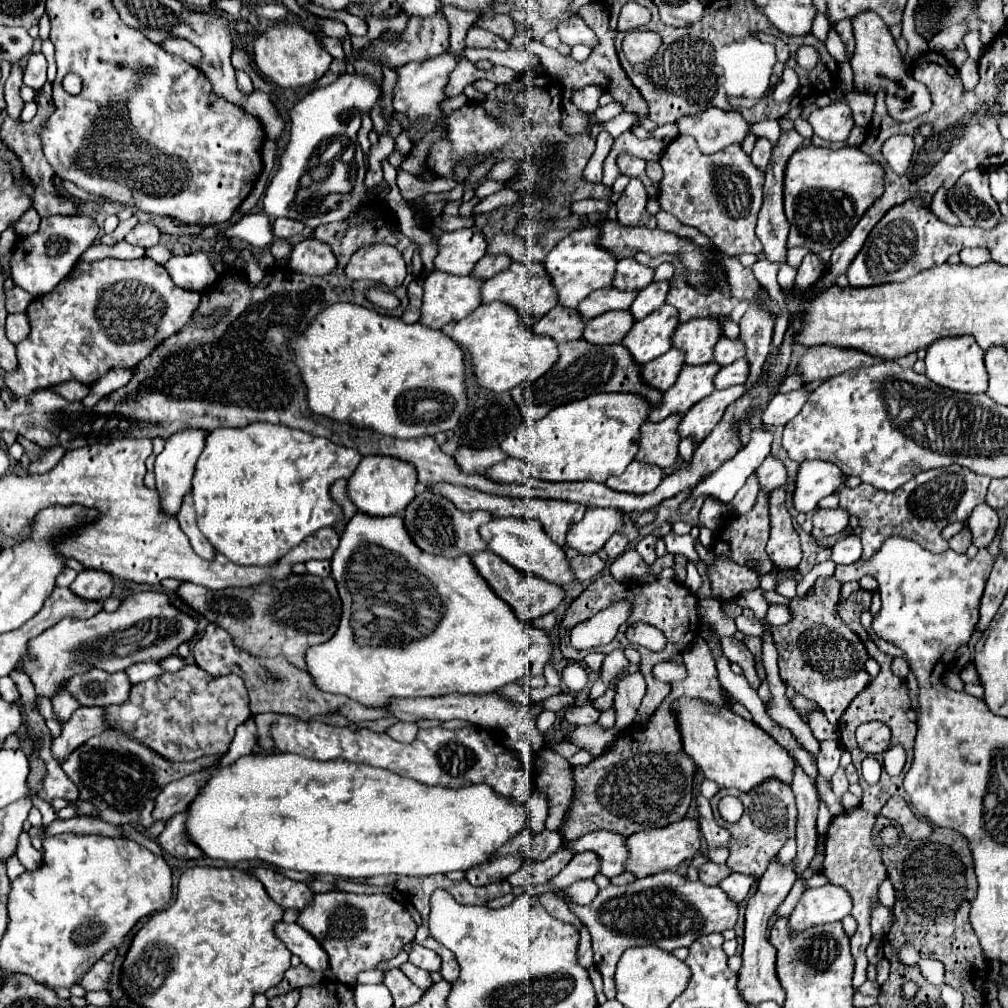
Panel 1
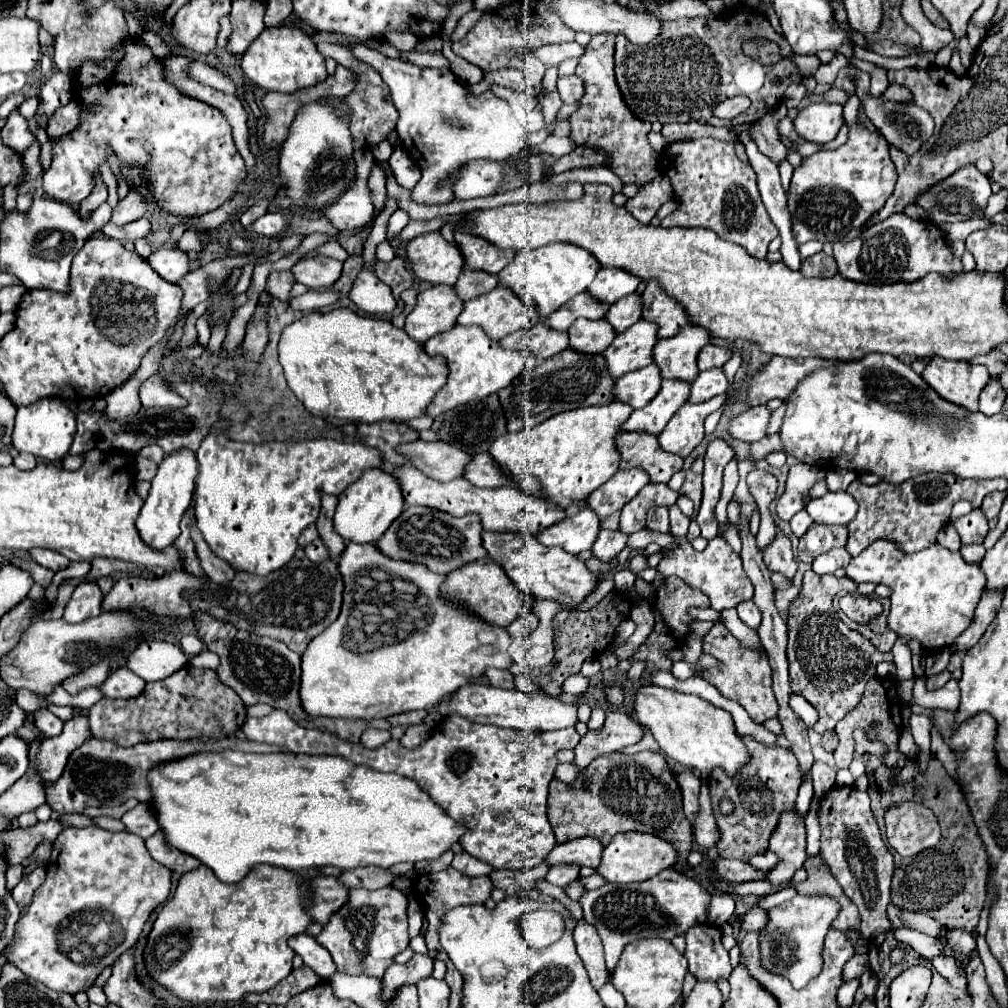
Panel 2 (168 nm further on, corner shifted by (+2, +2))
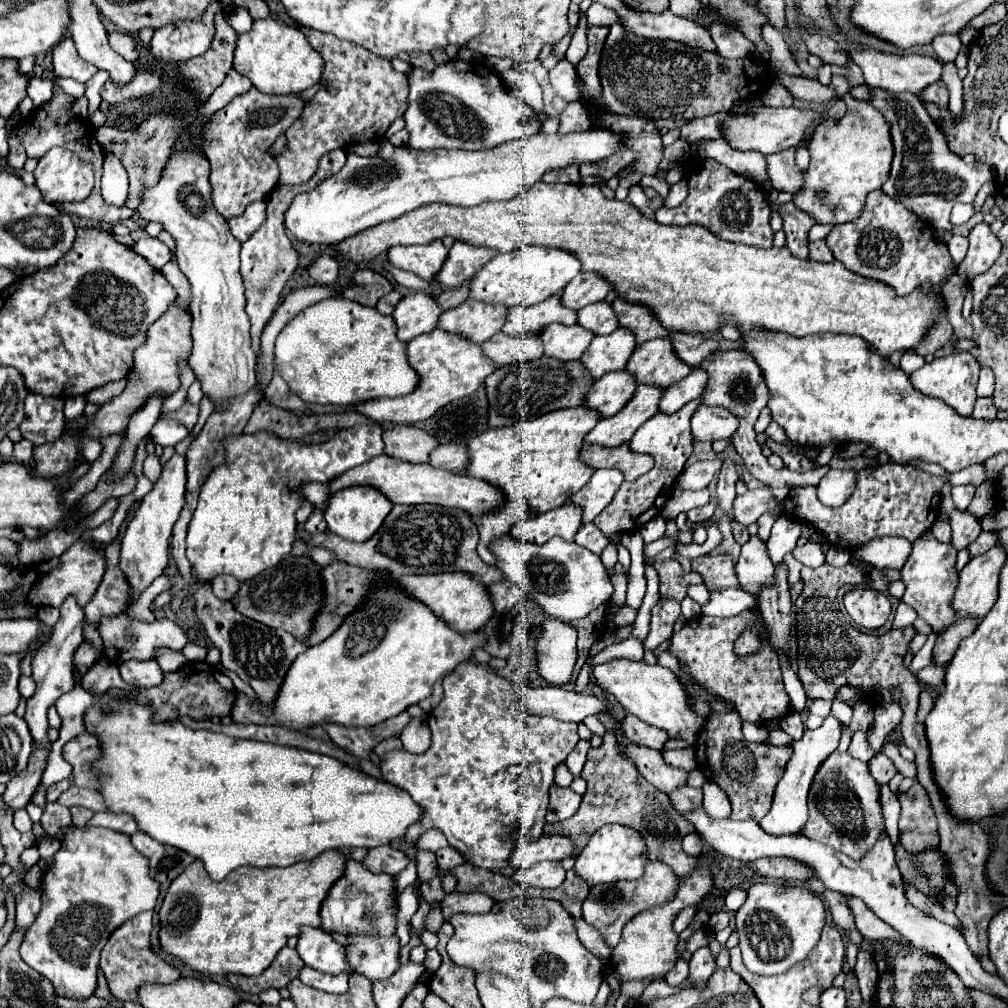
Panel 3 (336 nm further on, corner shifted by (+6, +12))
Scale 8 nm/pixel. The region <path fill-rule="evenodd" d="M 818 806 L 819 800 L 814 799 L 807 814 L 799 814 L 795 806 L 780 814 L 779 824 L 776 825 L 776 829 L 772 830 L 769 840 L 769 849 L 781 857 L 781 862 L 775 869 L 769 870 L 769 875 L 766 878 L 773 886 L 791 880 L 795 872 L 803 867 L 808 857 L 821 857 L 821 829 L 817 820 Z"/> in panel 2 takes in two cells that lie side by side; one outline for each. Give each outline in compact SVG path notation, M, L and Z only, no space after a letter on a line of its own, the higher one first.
M814 799L811 802L809 812L807 812L806 824L807 824L807 837L805 845L805 853L808 857L821 857L821 829L817 820L817 808L819 806L819 800Z
M792 806L780 814L779 824L772 830L769 849L781 857L781 862L775 869L769 870L766 878L773 886L791 880L807 859L806 818L807 814L799 814L795 806Z

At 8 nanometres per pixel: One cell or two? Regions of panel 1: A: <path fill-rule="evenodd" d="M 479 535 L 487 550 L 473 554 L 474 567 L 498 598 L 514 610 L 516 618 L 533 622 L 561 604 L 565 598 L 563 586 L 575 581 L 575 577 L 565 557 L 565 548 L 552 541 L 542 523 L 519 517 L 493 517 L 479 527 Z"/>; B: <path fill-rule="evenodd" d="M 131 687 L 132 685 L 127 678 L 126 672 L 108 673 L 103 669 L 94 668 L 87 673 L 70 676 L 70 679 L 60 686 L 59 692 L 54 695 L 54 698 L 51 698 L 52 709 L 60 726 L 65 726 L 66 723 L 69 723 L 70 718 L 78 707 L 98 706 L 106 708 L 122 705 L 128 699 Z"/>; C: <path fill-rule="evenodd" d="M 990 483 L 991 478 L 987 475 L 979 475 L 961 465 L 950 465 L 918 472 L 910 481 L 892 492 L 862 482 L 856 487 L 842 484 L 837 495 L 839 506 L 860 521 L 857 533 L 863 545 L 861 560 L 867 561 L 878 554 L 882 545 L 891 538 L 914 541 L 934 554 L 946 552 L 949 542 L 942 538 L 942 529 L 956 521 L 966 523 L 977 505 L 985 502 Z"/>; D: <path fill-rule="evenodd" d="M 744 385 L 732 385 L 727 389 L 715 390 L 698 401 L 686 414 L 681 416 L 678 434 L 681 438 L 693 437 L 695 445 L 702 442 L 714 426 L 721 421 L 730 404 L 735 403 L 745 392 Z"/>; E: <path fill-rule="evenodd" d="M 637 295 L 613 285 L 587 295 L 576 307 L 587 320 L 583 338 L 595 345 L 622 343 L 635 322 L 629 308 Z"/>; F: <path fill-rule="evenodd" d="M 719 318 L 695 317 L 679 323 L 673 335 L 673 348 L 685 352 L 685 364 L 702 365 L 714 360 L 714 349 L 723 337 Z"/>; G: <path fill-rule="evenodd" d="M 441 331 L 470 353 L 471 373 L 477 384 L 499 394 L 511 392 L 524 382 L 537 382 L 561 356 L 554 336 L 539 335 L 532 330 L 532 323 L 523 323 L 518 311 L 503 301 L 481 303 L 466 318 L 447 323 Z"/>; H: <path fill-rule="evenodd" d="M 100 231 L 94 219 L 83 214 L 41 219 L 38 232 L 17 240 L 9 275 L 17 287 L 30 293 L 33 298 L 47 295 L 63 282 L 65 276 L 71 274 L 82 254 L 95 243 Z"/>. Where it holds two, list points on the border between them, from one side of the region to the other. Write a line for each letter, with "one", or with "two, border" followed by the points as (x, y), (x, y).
A: two, border (486, 550), (498, 554), (511, 566), (519, 570), (533, 573), (562, 586)
B: two, border (59, 691), (64, 690), (80, 706)
C: one
D: one
E: two, border (628, 310), (608, 310), (586, 319)
F: one
G: one
H: one

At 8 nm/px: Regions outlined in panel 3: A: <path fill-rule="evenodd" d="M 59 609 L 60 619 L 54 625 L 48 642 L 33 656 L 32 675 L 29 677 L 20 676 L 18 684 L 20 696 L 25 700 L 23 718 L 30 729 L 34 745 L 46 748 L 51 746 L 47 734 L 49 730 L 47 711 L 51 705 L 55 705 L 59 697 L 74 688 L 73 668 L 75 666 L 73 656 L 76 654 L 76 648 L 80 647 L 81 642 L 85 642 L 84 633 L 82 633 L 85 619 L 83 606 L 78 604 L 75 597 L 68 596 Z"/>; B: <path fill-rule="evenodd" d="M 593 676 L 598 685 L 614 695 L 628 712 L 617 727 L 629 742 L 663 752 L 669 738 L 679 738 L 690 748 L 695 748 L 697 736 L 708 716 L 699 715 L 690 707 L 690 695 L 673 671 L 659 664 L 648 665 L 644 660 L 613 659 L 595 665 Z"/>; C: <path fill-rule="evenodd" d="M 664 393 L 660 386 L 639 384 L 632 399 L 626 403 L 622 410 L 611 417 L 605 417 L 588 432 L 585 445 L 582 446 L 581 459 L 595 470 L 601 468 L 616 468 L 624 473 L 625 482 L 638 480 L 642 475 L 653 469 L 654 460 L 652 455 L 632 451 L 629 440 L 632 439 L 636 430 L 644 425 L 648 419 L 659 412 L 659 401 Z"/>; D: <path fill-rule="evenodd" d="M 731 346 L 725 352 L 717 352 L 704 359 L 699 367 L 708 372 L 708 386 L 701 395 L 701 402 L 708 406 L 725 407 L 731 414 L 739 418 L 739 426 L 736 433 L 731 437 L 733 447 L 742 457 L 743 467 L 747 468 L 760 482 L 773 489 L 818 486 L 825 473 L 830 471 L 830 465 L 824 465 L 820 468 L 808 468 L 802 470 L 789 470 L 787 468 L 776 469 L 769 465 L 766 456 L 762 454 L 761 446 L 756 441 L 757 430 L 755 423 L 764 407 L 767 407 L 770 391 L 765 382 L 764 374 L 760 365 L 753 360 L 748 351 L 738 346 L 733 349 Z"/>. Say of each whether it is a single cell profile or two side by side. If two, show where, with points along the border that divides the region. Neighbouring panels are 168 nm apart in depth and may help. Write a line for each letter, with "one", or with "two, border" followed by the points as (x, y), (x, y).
A: two, border (31, 675), (36, 688), (34, 694), (25, 700)
B: two, border (628, 714), (634, 714), (650, 725), (660, 728), (669, 737)
C: two, border (585, 442), (595, 442), (606, 446), (618, 445), (624, 441), (628, 442)
D: one

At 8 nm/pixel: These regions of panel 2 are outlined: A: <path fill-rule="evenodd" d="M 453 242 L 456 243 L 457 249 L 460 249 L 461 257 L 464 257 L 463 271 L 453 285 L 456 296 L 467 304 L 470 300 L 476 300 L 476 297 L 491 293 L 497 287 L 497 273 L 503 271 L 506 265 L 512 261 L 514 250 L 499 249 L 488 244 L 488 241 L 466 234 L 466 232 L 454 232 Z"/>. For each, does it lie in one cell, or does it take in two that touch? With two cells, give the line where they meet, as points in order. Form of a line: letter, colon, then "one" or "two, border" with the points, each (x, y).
A: two, border (463, 270), (471, 271), (478, 269), (496, 275)

